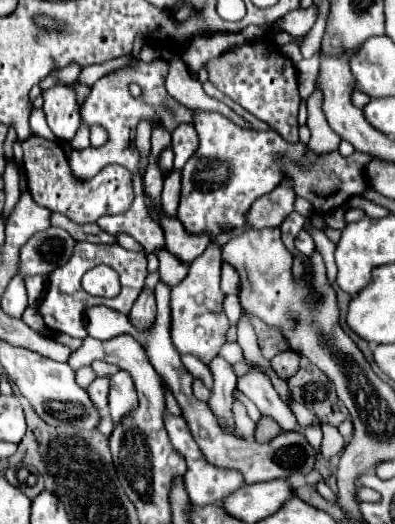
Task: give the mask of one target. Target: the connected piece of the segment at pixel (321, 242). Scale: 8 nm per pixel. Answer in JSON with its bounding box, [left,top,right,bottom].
[306,220,336,282]

